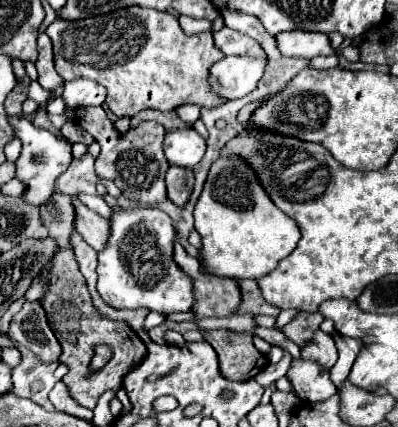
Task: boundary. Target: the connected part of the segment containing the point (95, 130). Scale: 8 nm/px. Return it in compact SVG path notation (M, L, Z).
M86 106L86 108L76 108L76 122L94 136L94 140L100 144L100 156L96 158L96 174L98 178L108 178L112 180L126 198L142 204L142 206L158 206L164 200L168 200L166 194L166 170L168 170L168 160L162 152L162 140L164 140L164 126L148 120L140 122L136 128L130 128L128 132L120 134L114 126L114 122L106 116L106 110L102 106Z

